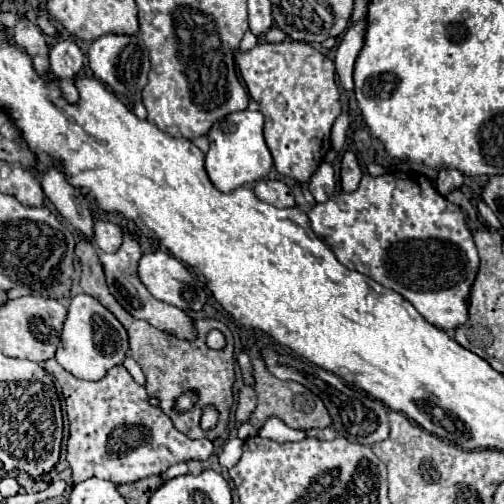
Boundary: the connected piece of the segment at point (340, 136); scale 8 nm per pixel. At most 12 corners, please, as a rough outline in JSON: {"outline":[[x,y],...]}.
{"outline":[[341,114],[331,128],[331,144],[341,150],[351,124],[349,114]]}

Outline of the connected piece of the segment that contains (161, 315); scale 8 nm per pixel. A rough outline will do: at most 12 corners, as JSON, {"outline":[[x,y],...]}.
{"outline":[[125,232],[119,252],[99,252],[111,294],[131,316],[185,340],[195,338],[183,310],[149,294],[137,266],[141,254]]}

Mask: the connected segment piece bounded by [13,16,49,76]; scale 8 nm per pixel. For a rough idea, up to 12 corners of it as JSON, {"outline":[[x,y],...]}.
{"outline":[[19,18],[13,40],[27,50],[41,76],[49,70],[49,48],[43,32]]}

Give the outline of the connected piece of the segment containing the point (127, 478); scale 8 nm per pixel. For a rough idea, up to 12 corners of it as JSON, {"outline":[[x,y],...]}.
{"outline":[[123,366],[63,388],[73,482],[207,460]]}

